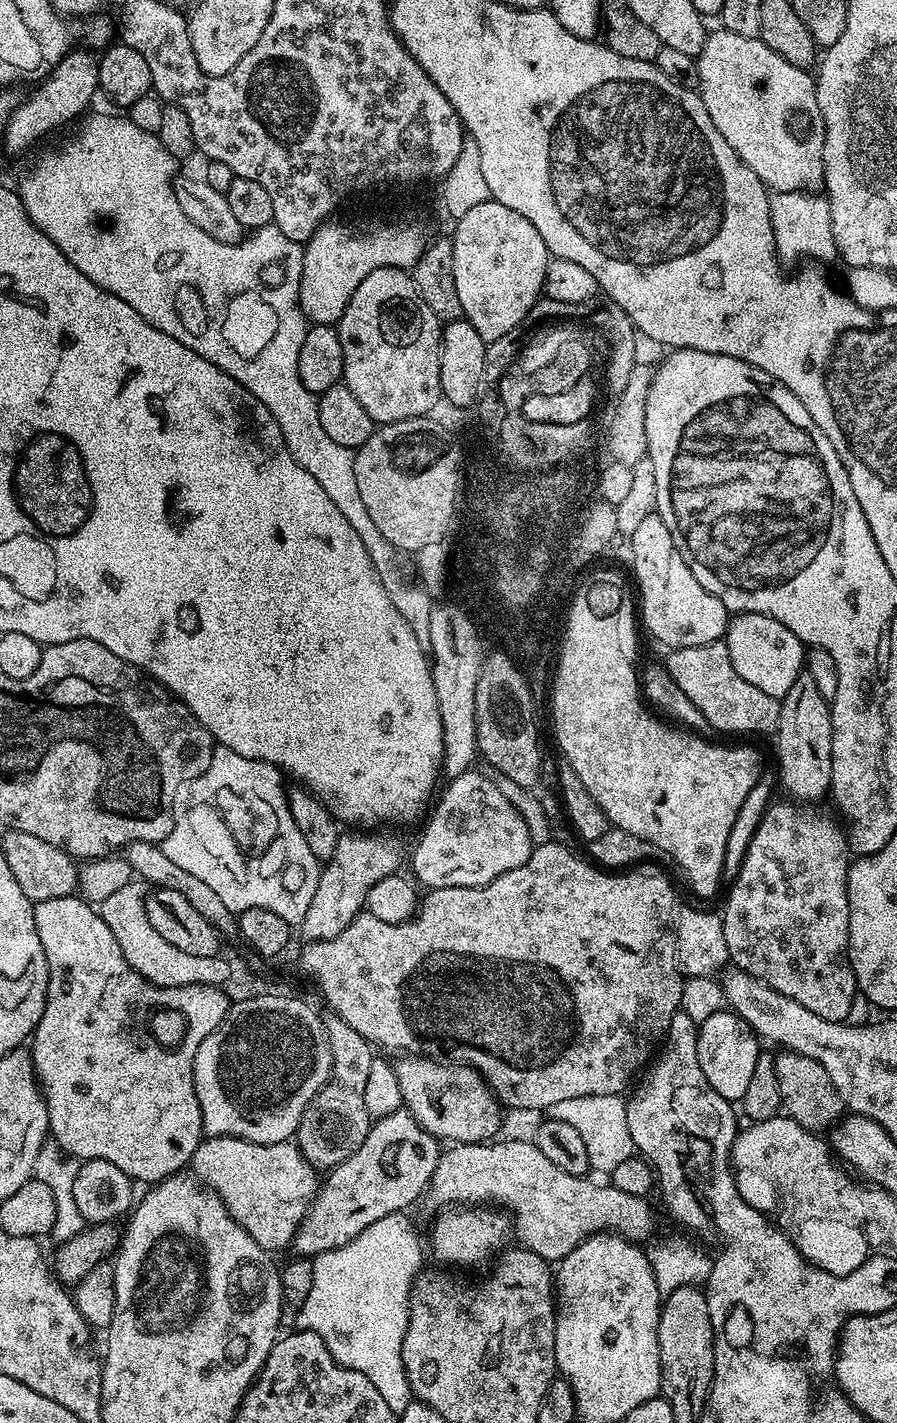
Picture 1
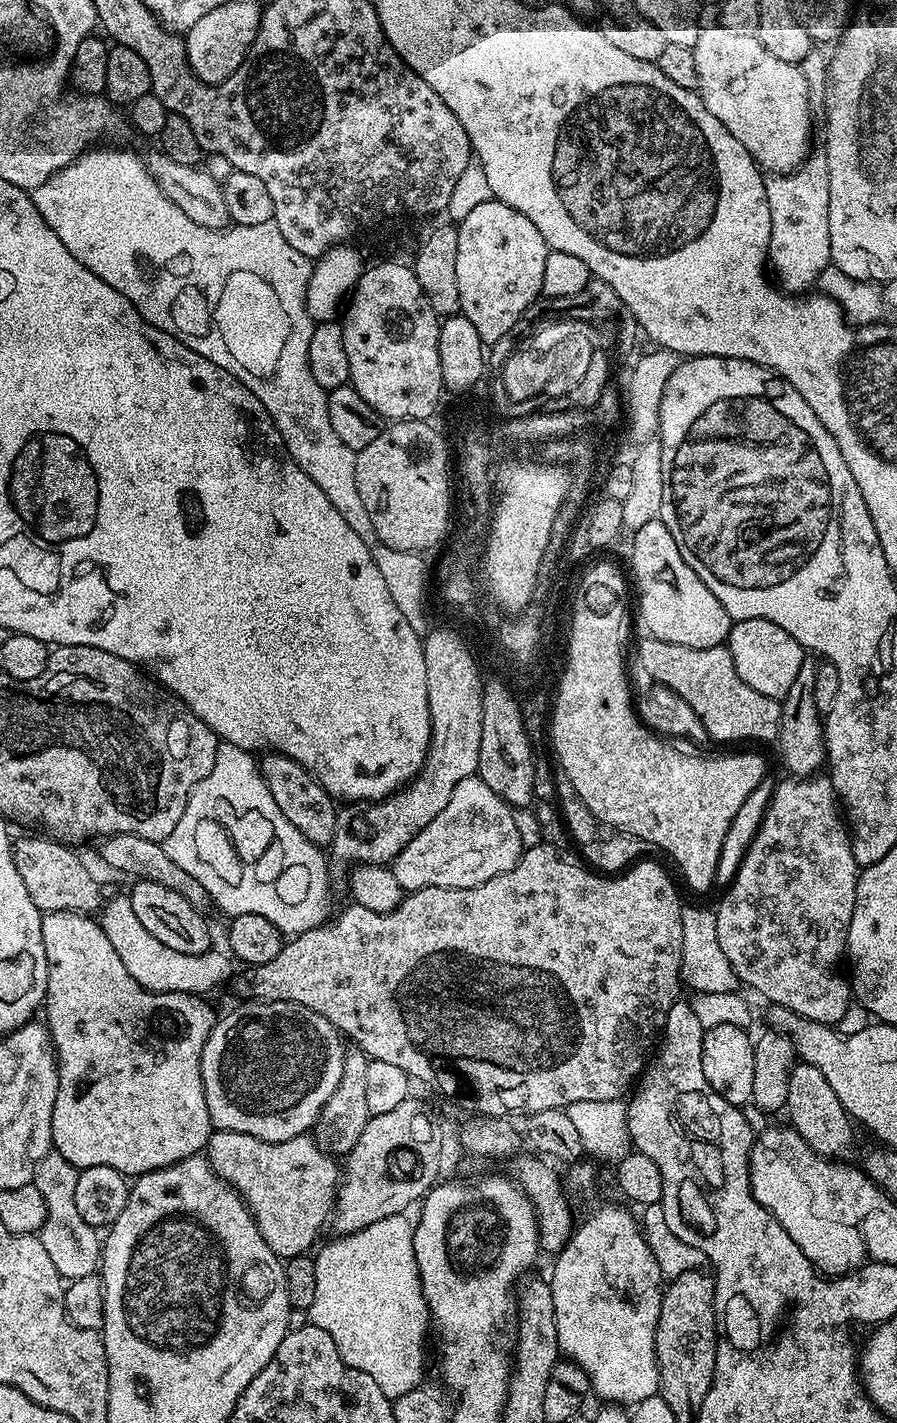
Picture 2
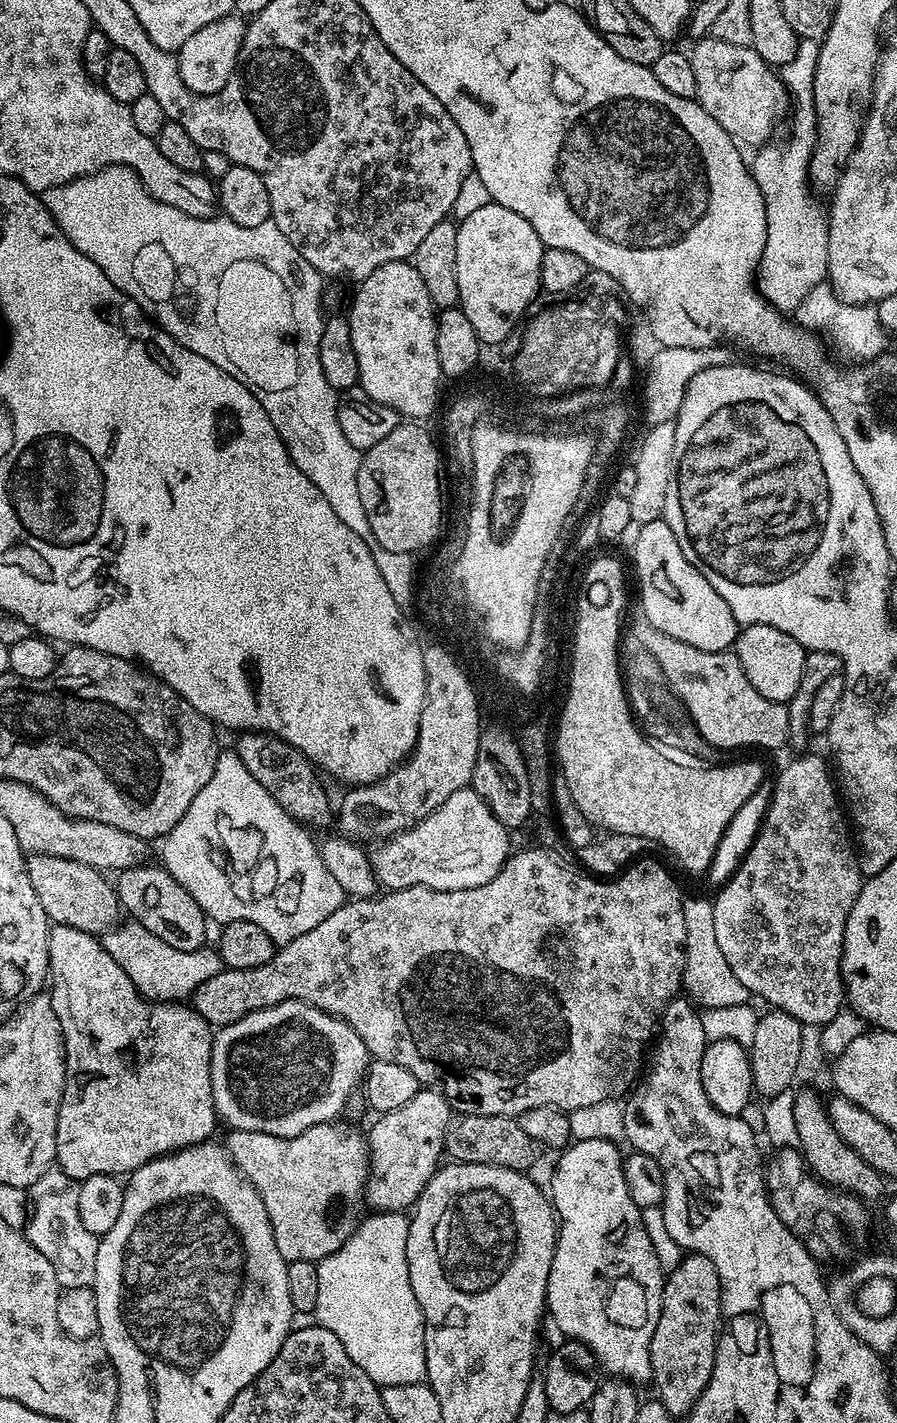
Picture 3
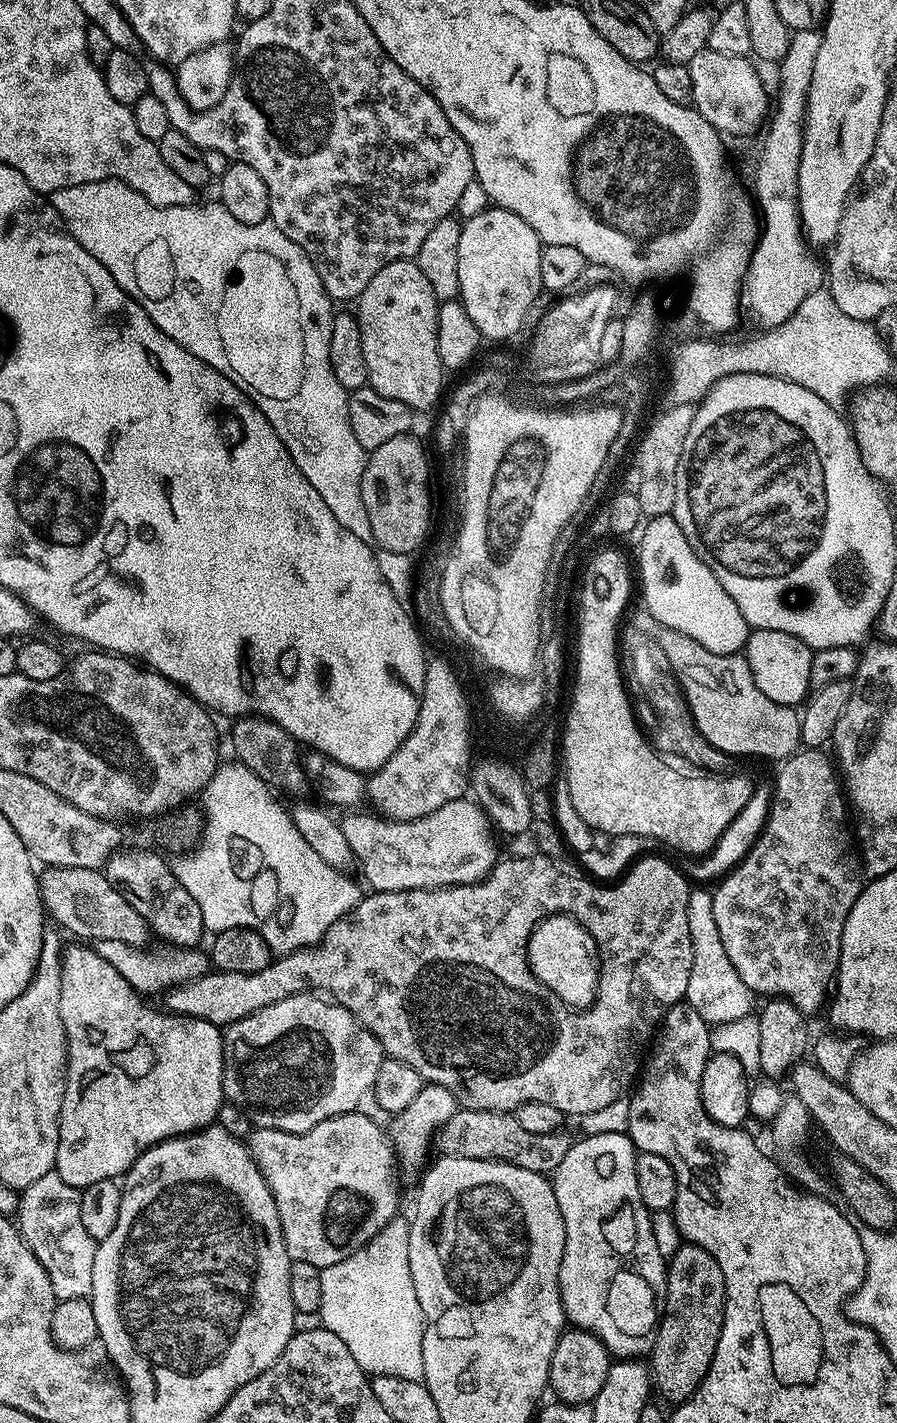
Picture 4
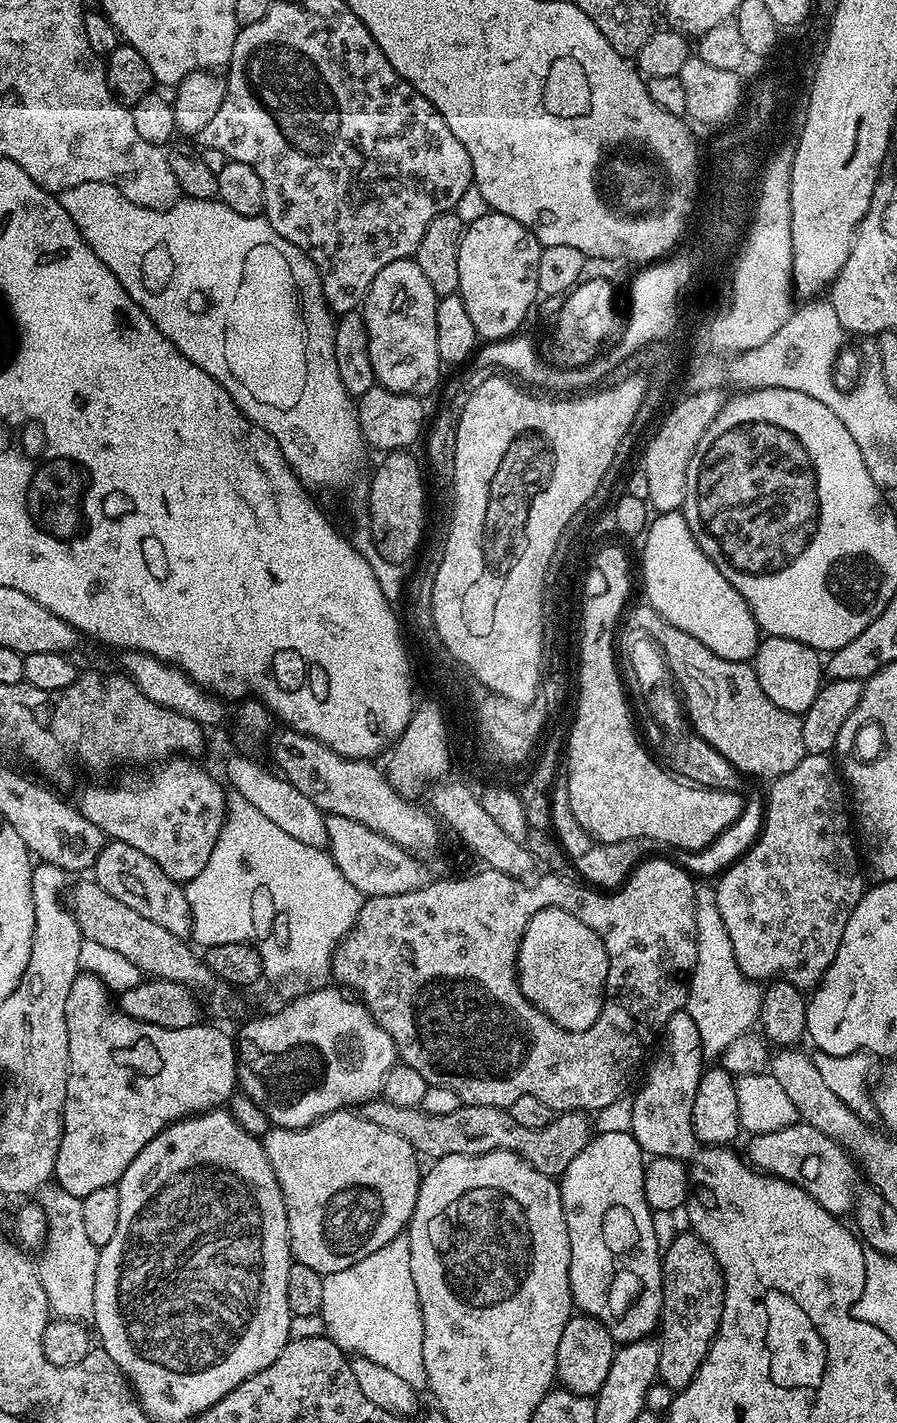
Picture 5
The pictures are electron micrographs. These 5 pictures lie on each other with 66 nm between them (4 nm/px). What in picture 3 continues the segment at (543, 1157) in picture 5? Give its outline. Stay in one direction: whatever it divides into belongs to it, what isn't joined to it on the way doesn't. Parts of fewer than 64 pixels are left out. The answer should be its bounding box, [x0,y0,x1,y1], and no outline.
[444,1116,542,1173]

